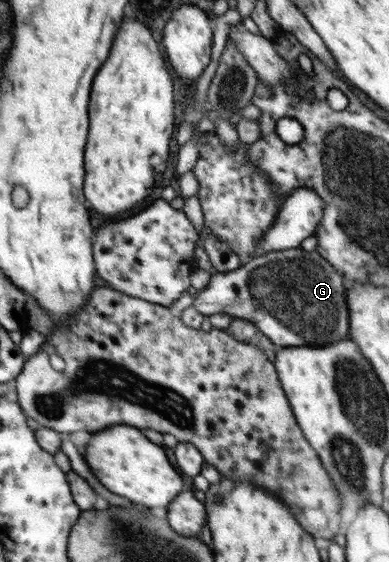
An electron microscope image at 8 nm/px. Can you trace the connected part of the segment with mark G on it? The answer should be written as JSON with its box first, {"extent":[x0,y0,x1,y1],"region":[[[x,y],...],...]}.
{"extent":[193,247,349,347],"region":[[[301,247],[262,253],[232,272],[218,272],[210,277],[210,283],[197,292],[193,306],[205,316],[227,313],[234,318],[250,320],[278,347],[324,347],[349,335],[349,309],[347,283],[344,276],[330,265],[316,250],[305,251]]]}

